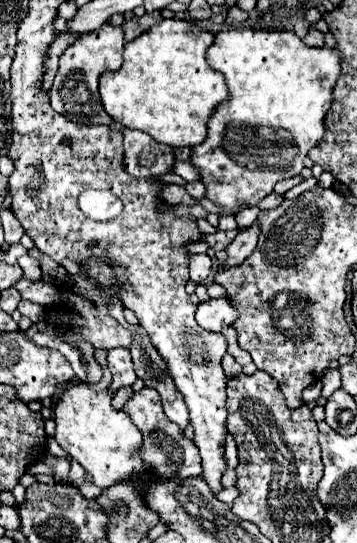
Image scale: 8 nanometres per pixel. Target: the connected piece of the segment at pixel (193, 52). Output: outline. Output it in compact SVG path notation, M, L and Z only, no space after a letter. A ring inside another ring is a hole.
M162 19L148 31L138 35L124 47L124 63L118 71L106 71L100 77L100 97L104 111L128 129L148 133L154 141L170 147L192 147L204 141L206 123L224 97L228 97L222 73L214 71L206 63L206 49L212 45L214 35L182 19Z

